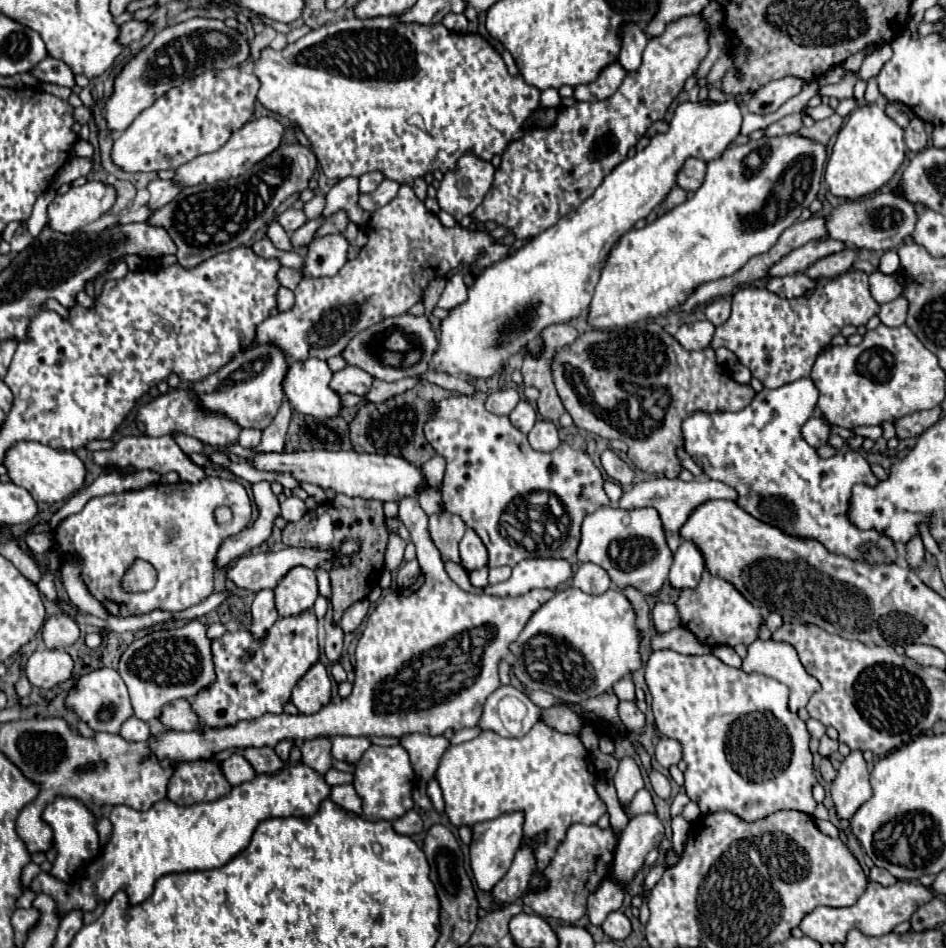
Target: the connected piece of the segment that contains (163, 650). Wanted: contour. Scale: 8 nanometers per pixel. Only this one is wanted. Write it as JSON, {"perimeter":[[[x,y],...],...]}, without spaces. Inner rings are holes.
{"perimeter":[[[195,619],[179,629],[155,631],[151,635],[145,635],[133,641],[131,647],[123,653],[117,671],[129,687],[135,717],[143,721],[157,719],[159,707],[179,697],[193,697],[203,687],[211,685],[215,673],[211,663],[211,639],[207,639],[205,629],[207,625]]]}

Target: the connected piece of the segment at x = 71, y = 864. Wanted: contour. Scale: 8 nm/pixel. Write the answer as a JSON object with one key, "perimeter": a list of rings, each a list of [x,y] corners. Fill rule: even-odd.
{"perimeter":[[[57,797],[53,803],[49,803],[43,811],[43,819],[51,825],[53,833],[55,833],[55,849],[57,849],[57,859],[53,863],[51,875],[55,875],[57,879],[69,881],[83,865],[87,865],[95,855],[99,855],[101,851],[101,841],[99,841],[99,833],[95,829],[95,815],[91,813],[91,809],[73,797]]]}

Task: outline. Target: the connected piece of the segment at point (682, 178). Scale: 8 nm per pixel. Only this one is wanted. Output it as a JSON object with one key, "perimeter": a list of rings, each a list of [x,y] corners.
{"perimeter":[[[689,157],[677,173],[677,185],[683,187],[685,191],[697,191],[705,179],[705,169],[707,169],[705,161]]]}

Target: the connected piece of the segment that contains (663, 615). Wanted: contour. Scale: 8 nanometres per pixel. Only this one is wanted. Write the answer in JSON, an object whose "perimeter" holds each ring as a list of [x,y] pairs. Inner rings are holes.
{"perimeter":[[[657,603],[653,607],[653,625],[655,625],[655,631],[657,633],[667,633],[675,627],[679,627],[679,615],[675,611],[675,605],[673,603]]]}

